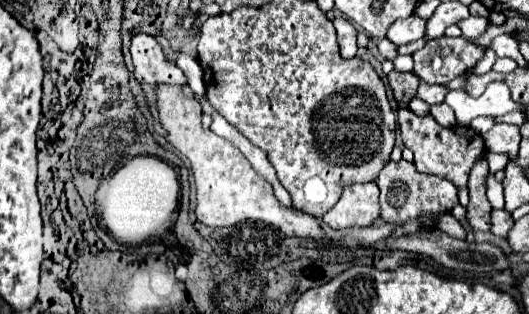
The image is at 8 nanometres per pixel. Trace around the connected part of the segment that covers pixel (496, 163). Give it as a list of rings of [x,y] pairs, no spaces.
[[[488,153],[487,162],[490,173],[494,174],[499,170],[504,170],[509,160],[508,157],[504,154]]]

